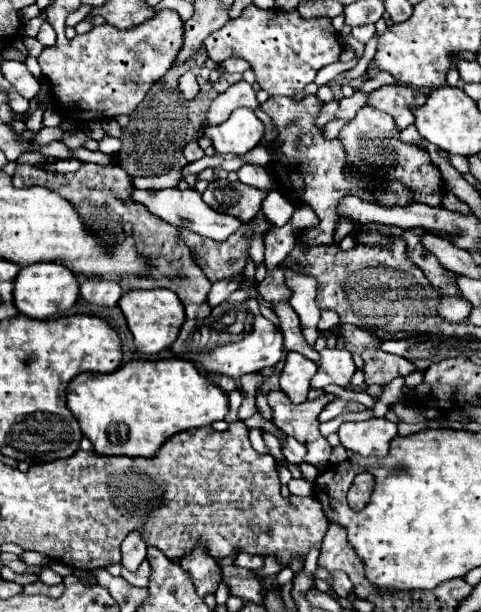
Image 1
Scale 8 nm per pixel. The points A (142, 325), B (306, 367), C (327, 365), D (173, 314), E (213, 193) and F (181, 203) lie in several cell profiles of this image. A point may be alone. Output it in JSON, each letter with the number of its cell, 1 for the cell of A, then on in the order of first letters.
{"A":1,"B":2,"C":3,"D":1,"E":4,"F":5}

